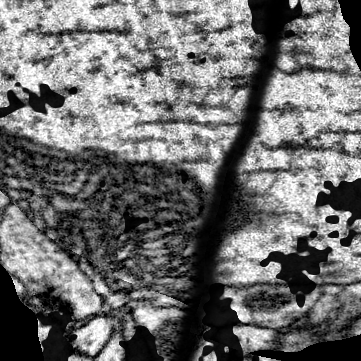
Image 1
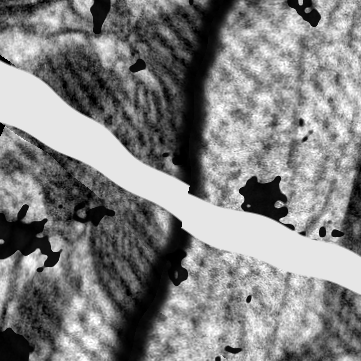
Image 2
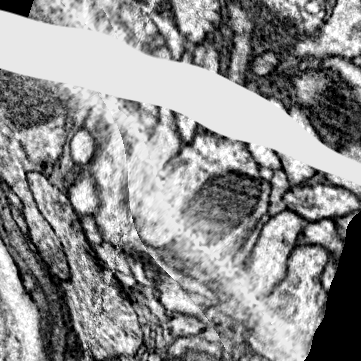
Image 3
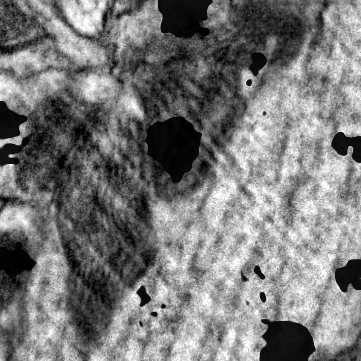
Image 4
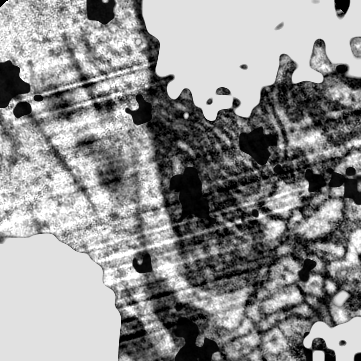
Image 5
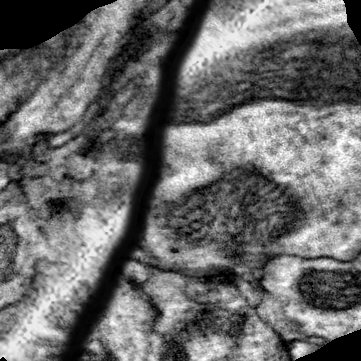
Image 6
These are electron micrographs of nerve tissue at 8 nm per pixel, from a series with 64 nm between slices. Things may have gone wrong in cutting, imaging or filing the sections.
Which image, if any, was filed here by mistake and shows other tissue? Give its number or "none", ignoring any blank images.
3

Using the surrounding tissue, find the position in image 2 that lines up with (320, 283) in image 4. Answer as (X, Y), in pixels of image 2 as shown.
(280, 276)

